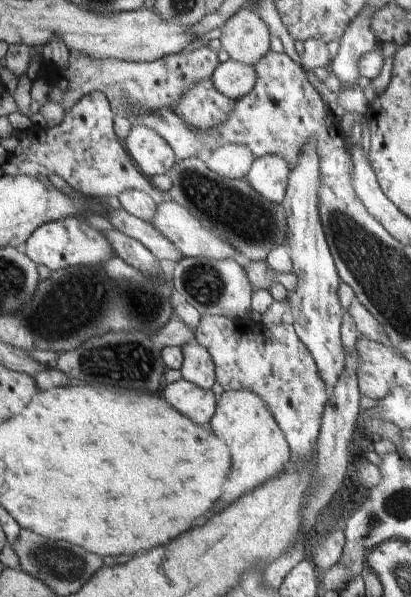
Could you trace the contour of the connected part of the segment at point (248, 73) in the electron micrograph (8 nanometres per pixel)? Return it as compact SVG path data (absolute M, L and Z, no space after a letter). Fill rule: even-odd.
M230 58L216 68L212 81L226 97L241 100L256 88L256 69Z

